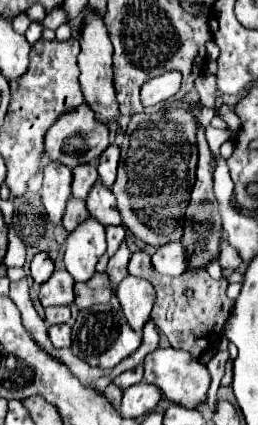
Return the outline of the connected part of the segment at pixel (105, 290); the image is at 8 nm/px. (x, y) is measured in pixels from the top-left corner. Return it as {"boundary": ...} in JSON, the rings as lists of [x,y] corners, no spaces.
{"boundary":[[[96,272],[88,282],[74,286],[74,304],[82,308],[90,308],[94,304],[108,304],[112,298],[112,286],[108,282],[108,274]]]}

